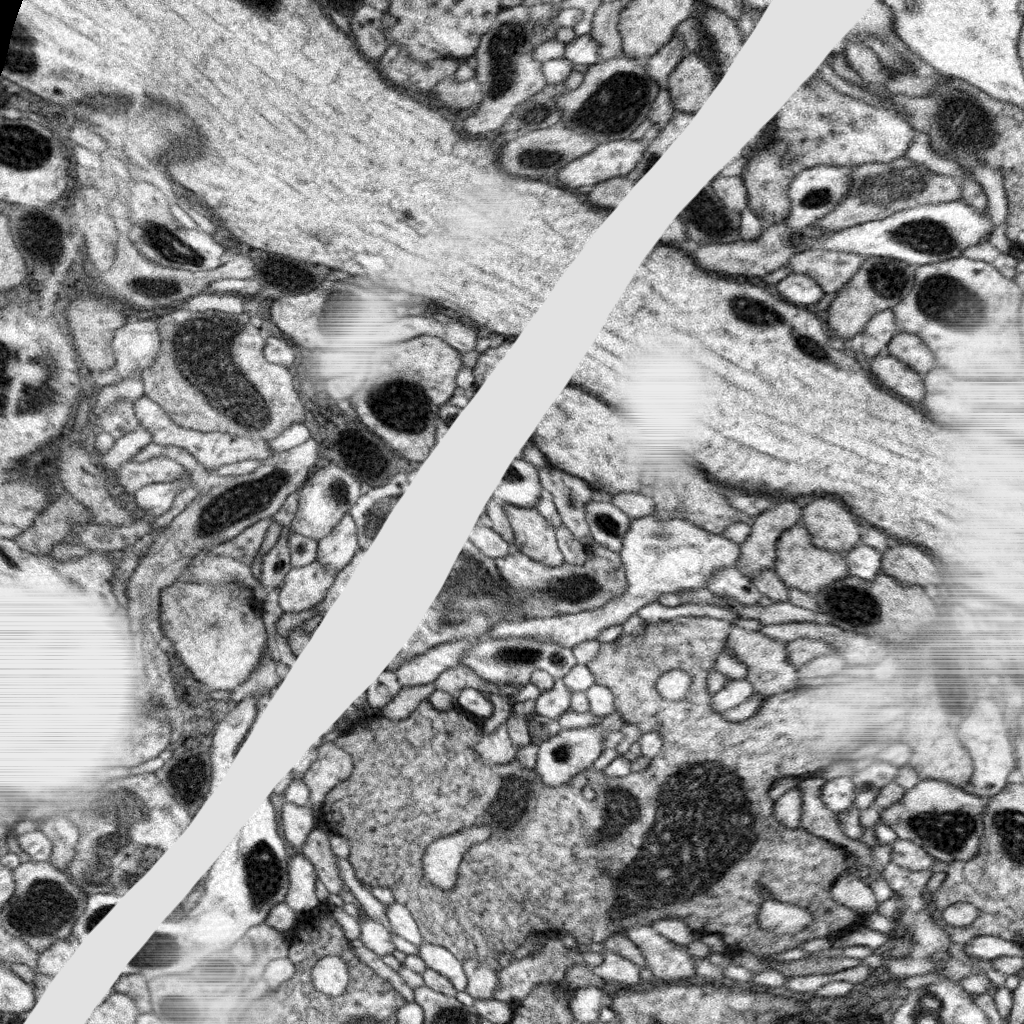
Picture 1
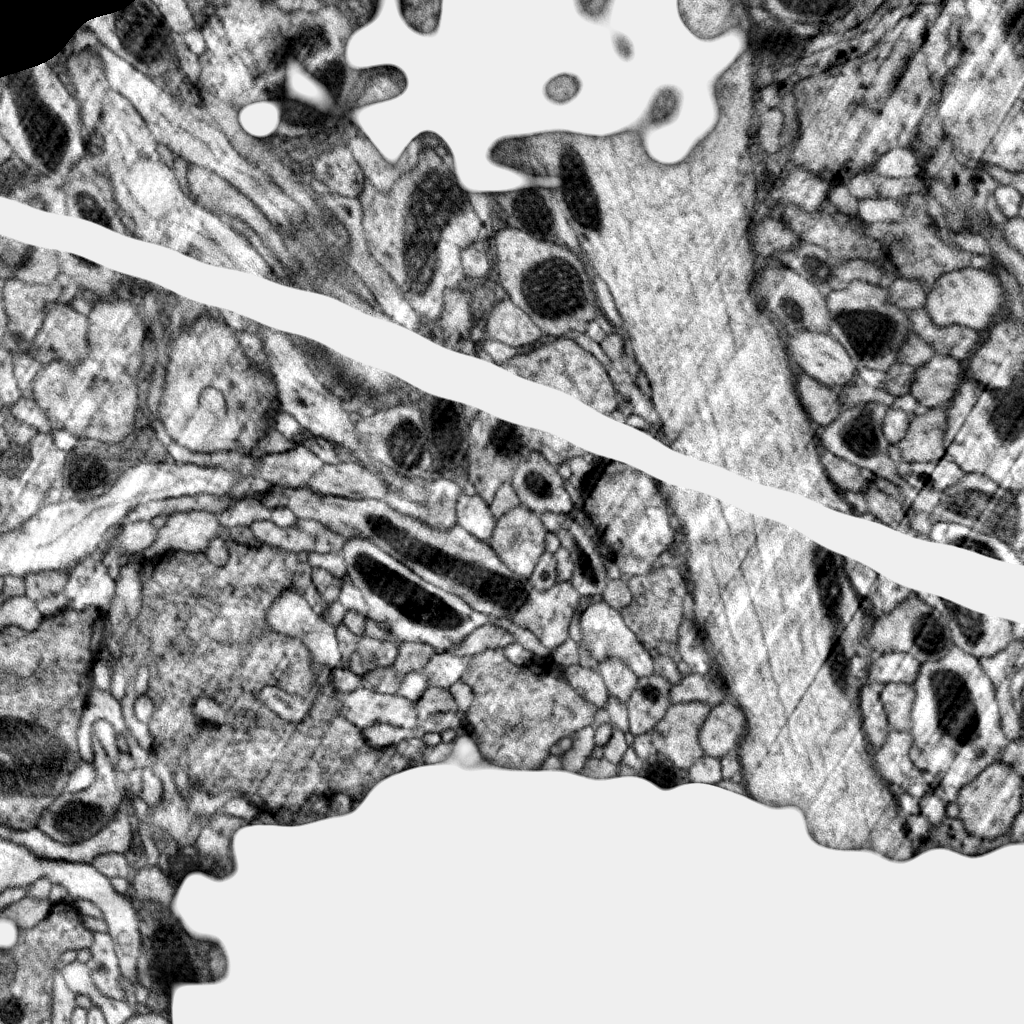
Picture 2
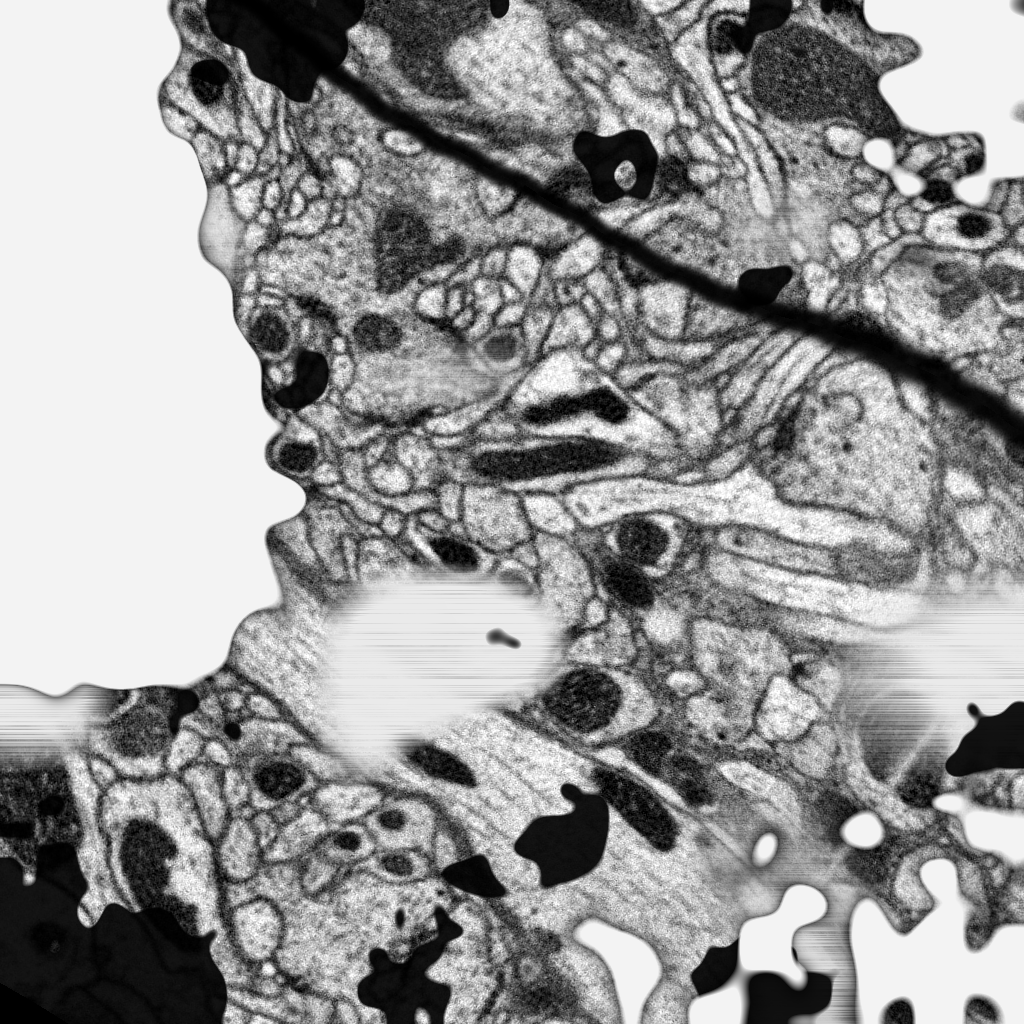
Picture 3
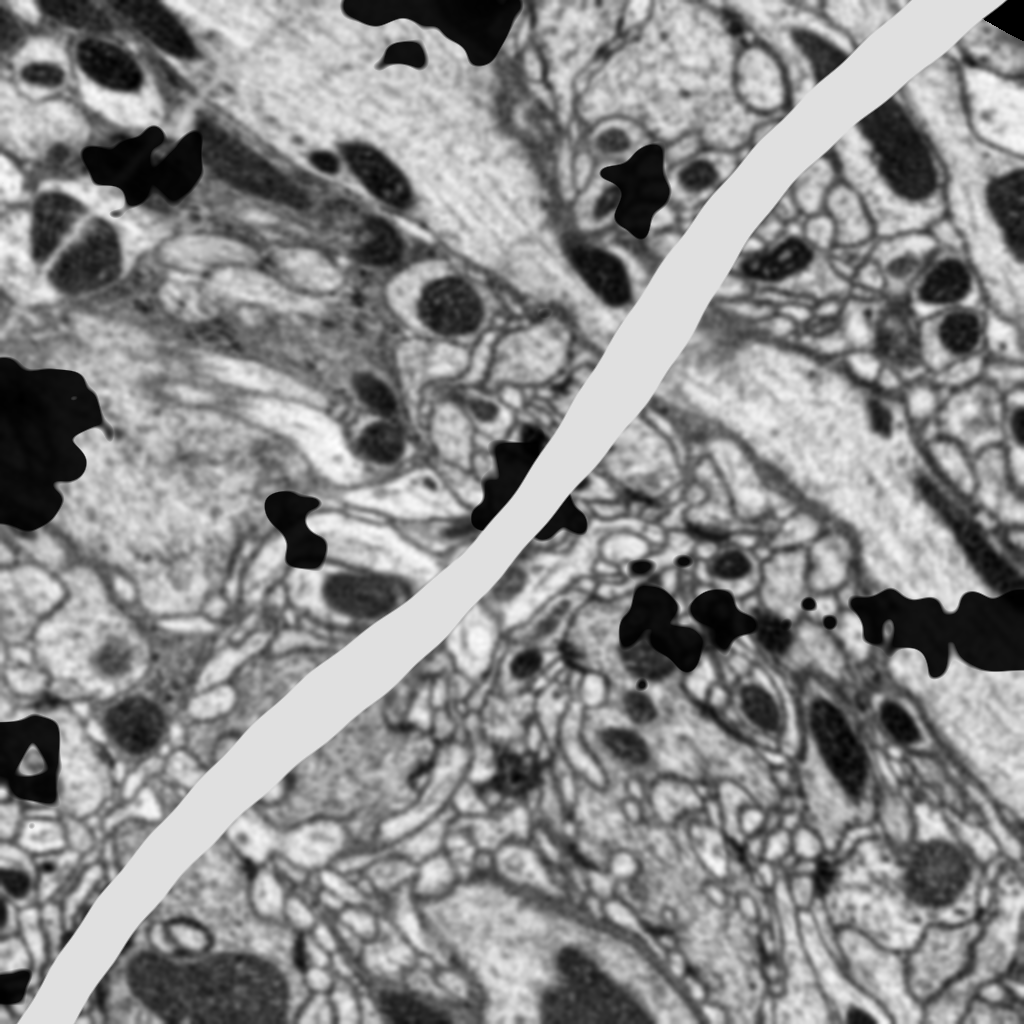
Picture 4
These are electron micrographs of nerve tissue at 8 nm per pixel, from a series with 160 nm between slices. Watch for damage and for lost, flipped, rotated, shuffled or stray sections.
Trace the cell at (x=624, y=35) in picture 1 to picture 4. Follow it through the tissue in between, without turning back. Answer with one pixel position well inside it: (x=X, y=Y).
(x=760, y=79)

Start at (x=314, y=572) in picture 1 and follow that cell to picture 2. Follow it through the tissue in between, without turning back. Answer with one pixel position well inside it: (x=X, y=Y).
(x=293, y=467)

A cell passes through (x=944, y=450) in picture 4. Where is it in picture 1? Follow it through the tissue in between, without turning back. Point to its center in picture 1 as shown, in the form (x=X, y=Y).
(x=894, y=376)

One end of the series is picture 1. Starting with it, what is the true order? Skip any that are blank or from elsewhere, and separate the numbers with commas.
1, 2, 3, 4

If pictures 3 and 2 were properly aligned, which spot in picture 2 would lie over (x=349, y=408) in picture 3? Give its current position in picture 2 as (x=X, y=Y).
(x=589, y=704)

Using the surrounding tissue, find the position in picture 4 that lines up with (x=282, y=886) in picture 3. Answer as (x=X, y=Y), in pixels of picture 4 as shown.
(x=736, y=118)

